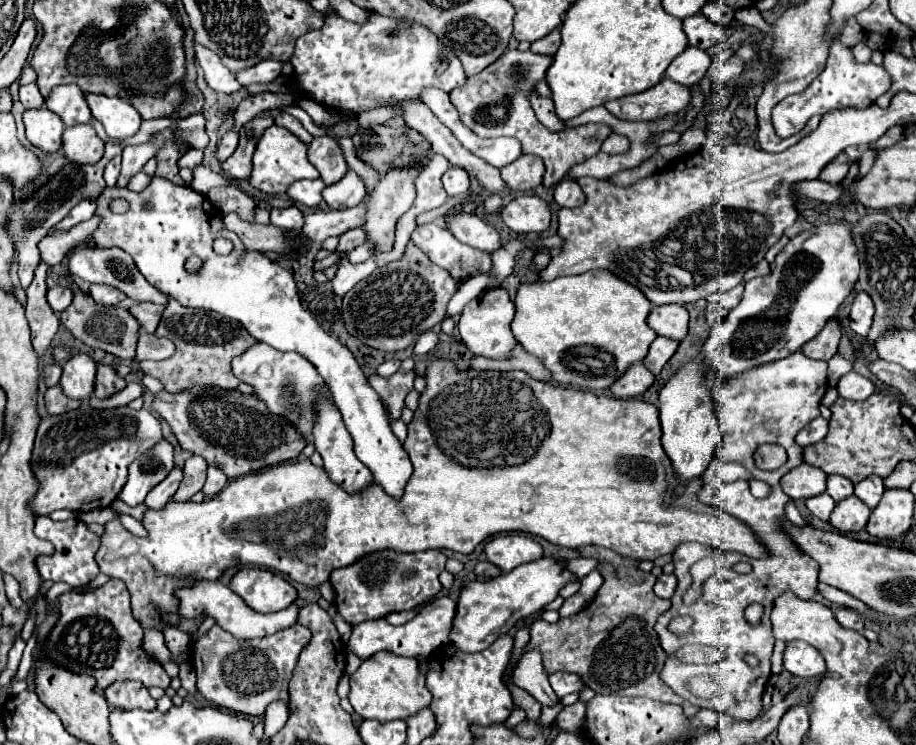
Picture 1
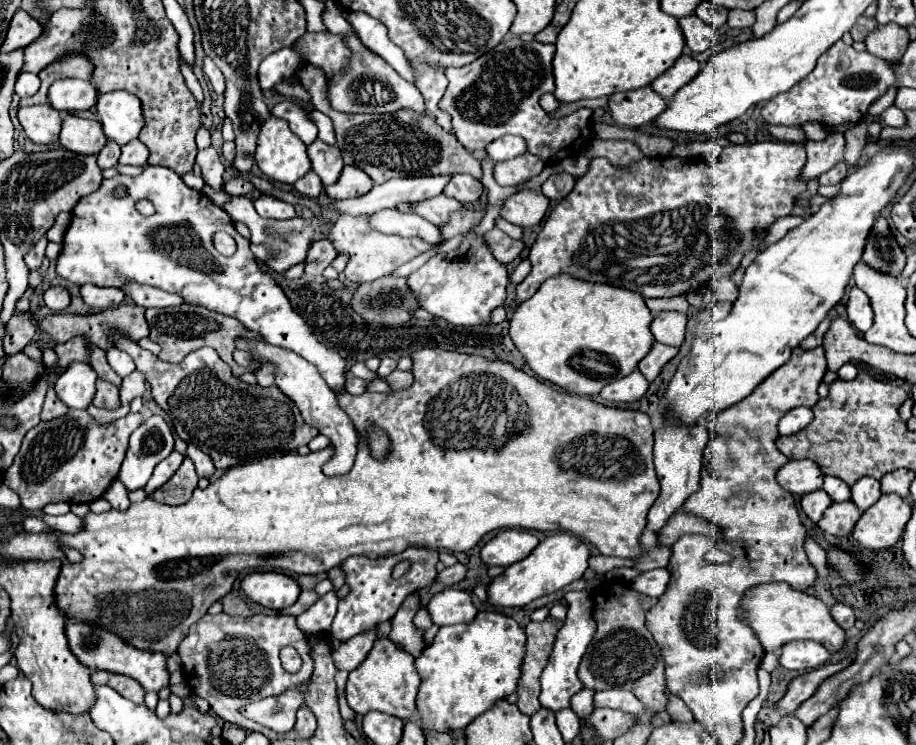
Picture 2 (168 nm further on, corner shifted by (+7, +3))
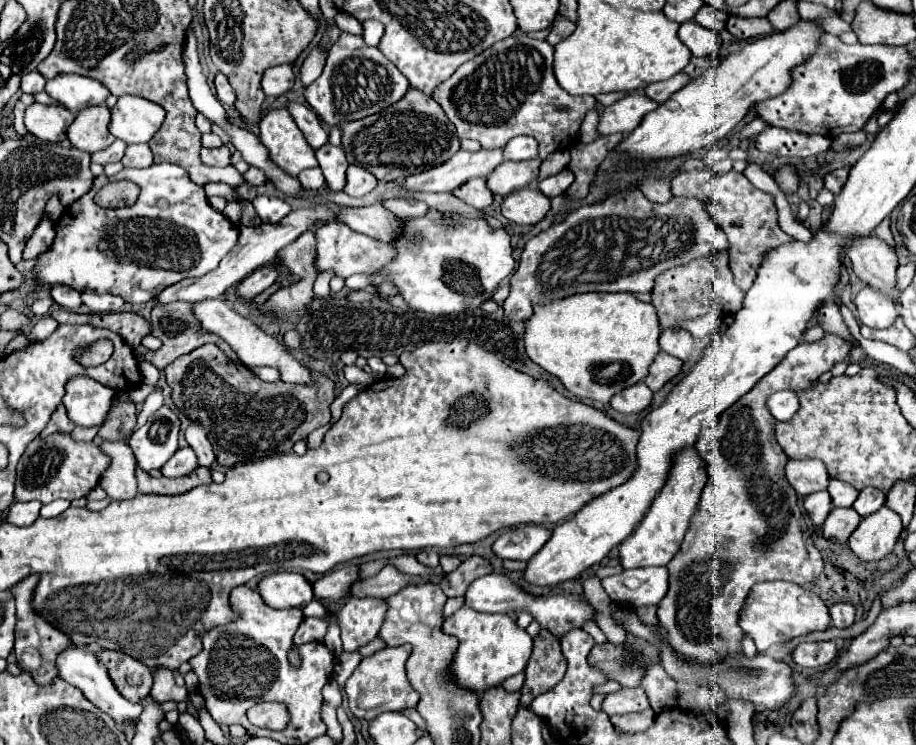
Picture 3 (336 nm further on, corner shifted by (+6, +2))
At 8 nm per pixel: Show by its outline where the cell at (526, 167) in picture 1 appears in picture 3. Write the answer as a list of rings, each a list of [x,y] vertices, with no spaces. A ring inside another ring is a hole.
[[[539,158],[521,160],[521,162],[505,160],[501,162],[501,166],[497,166],[497,170],[493,170],[493,174],[489,174],[487,186],[493,194],[499,196],[507,196],[517,188],[531,186],[537,180],[539,164],[541,164]]]

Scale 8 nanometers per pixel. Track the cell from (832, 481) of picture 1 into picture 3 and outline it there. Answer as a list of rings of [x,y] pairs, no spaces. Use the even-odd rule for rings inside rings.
[[[829,480],[829,494],[835,506],[853,506],[853,502],[857,500],[857,490],[851,484],[845,484],[841,480]]]

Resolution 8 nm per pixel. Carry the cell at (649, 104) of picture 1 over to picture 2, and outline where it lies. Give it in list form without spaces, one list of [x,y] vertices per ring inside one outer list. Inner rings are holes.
[[[640,87],[614,93],[608,109],[616,125],[636,129],[656,119],[666,109],[666,101],[658,93],[652,93],[650,87]]]

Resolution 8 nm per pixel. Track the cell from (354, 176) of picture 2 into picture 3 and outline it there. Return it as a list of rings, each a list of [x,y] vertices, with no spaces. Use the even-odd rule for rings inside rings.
[[[353,164],[347,168],[347,184],[343,188],[345,194],[353,198],[361,198],[369,194],[375,186],[377,186],[377,178],[373,178],[373,174],[369,174],[367,170],[361,170],[359,166]]]

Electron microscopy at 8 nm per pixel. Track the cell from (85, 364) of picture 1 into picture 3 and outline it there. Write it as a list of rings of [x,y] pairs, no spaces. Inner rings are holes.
[[[73,376],[65,384],[63,404],[75,424],[99,426],[105,420],[113,398],[115,392],[109,386],[89,376]]]

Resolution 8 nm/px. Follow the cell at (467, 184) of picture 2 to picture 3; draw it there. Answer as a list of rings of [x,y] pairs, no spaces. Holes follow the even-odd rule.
[[[471,178],[469,182],[453,190],[453,194],[477,210],[485,210],[493,202],[493,194],[485,186],[485,178]]]

